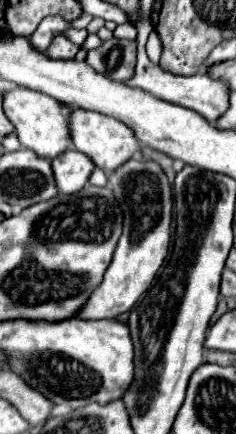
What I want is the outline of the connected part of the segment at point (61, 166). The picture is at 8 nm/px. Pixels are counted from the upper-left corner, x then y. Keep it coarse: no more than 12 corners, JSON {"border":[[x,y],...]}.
{"border":[[68,151],[52,161],[58,193],[80,191],[94,163]]}

